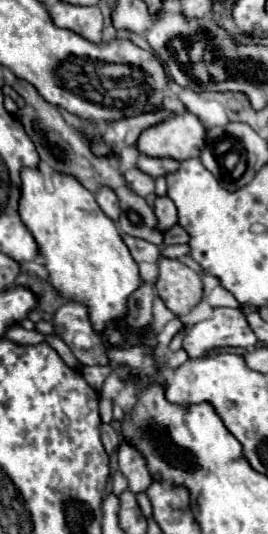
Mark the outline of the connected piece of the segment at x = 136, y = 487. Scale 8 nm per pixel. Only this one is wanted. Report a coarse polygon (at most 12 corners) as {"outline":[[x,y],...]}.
{"outline":[[128,443],[120,445],[118,465],[132,493],[152,483],[144,457]]}

